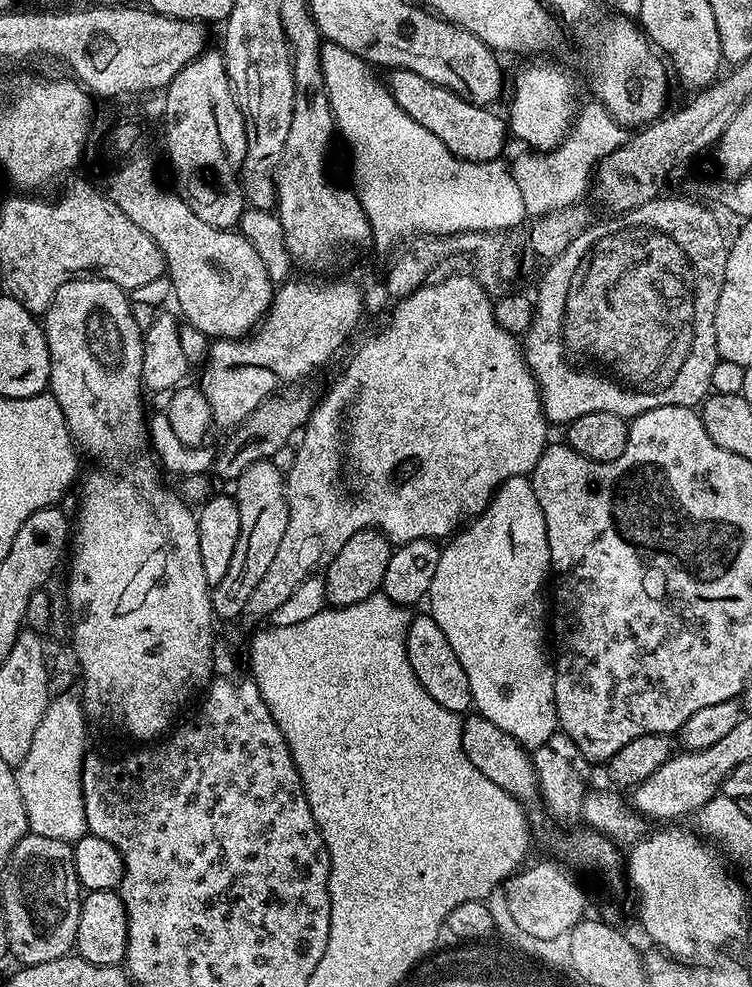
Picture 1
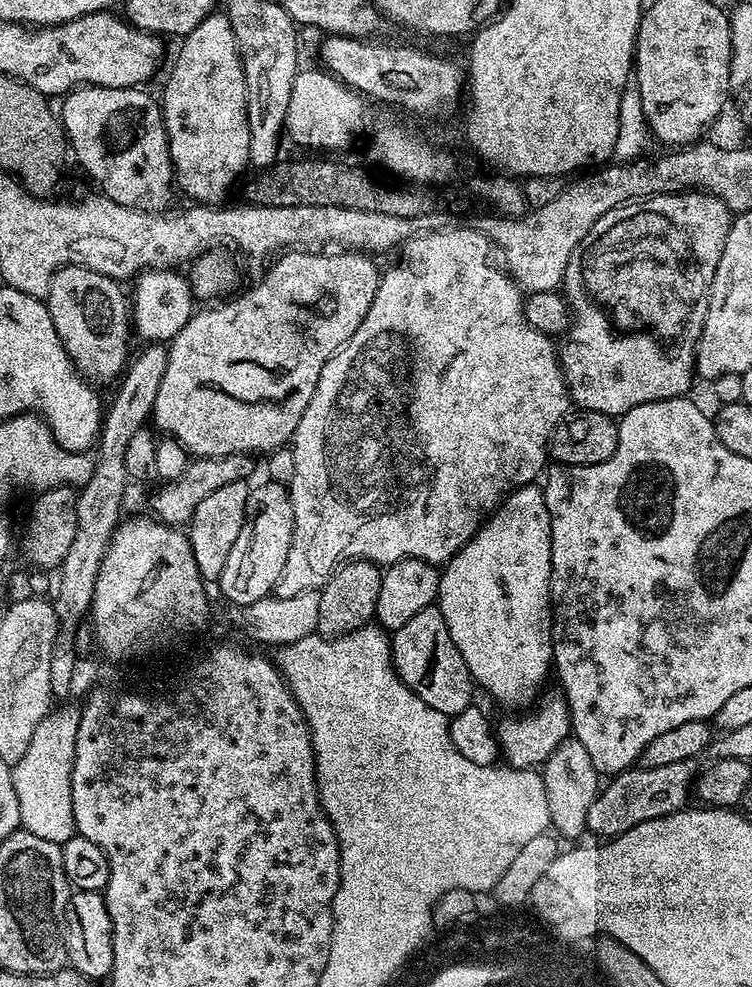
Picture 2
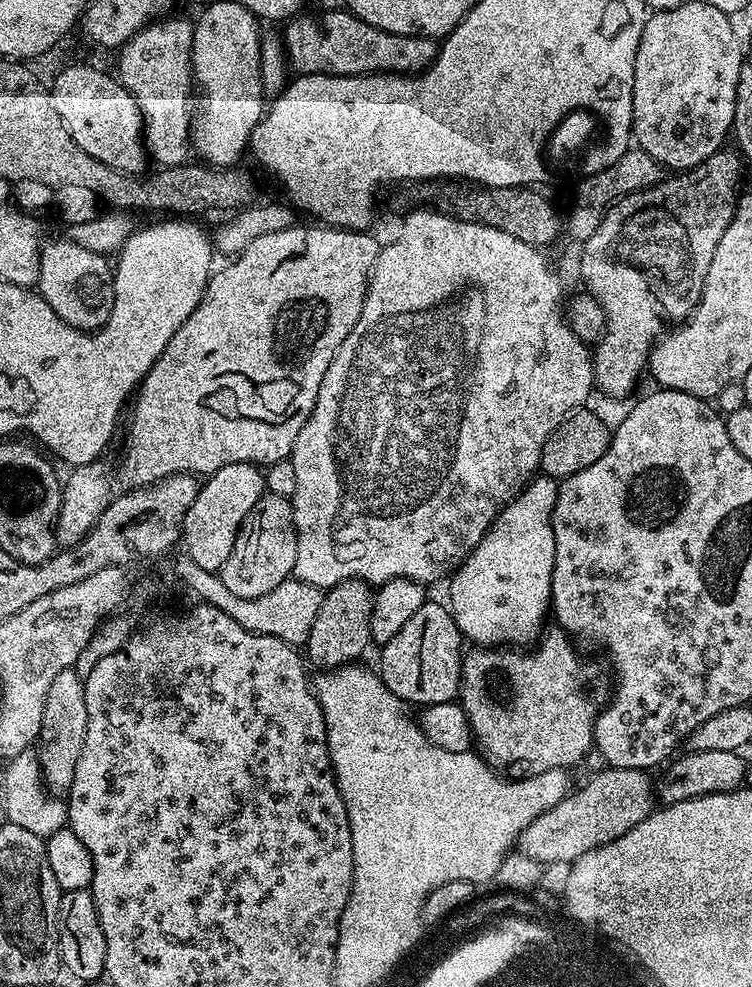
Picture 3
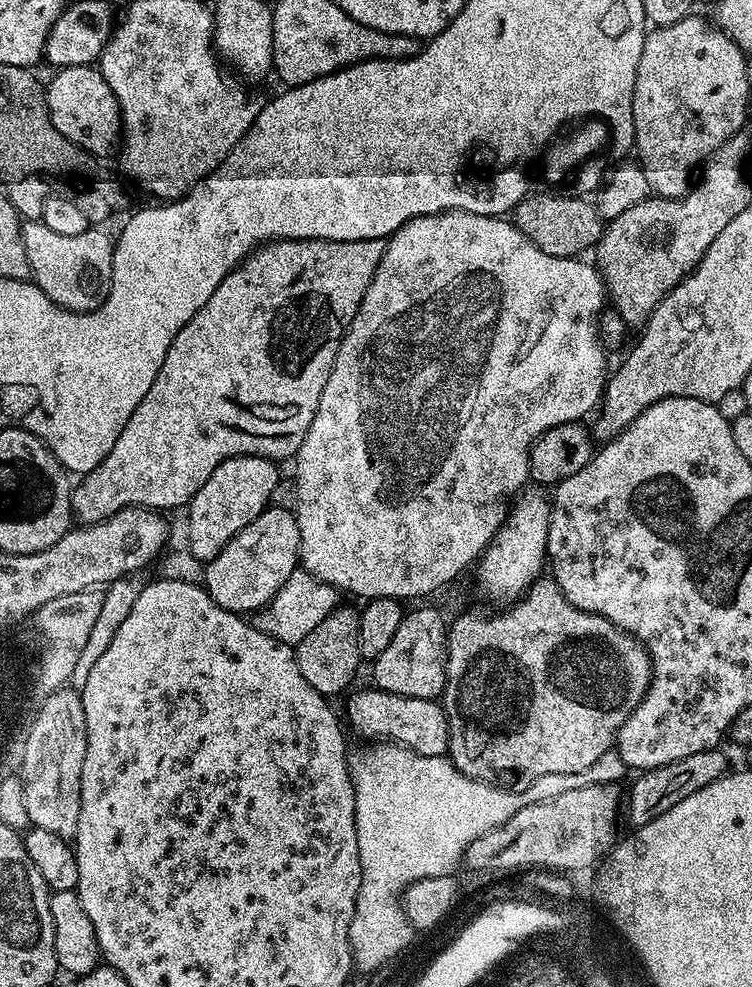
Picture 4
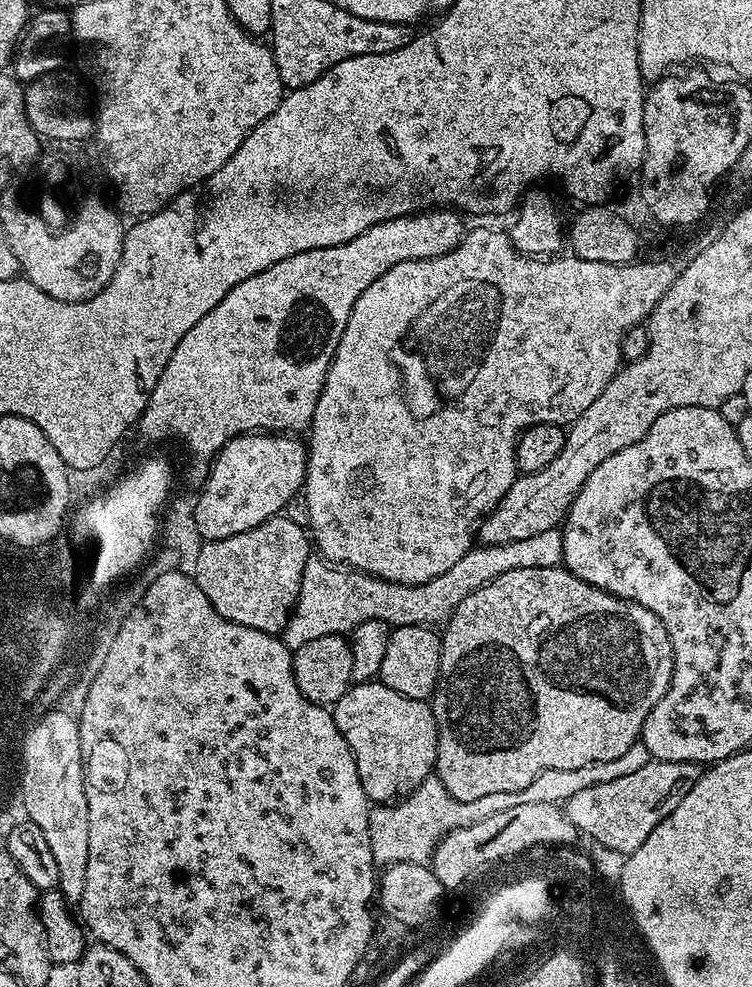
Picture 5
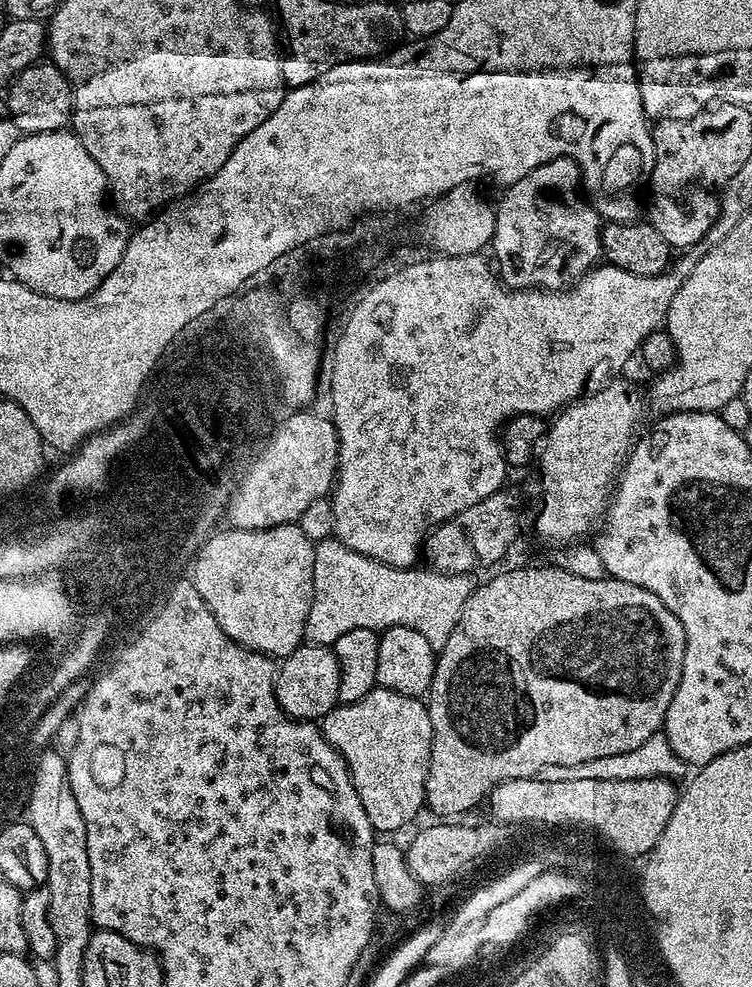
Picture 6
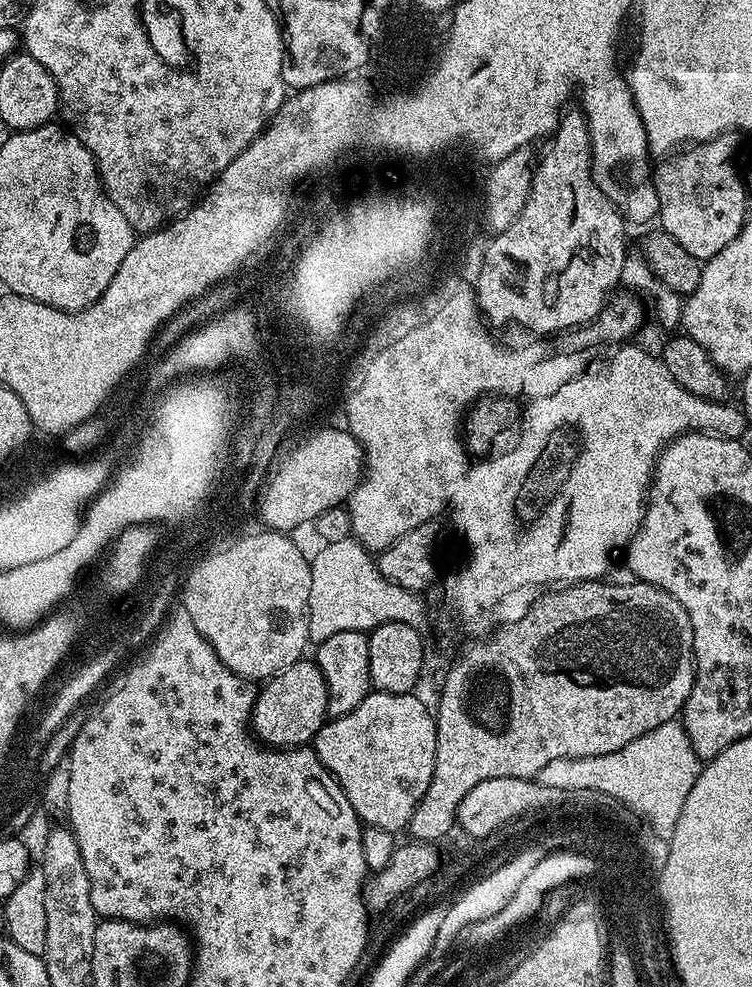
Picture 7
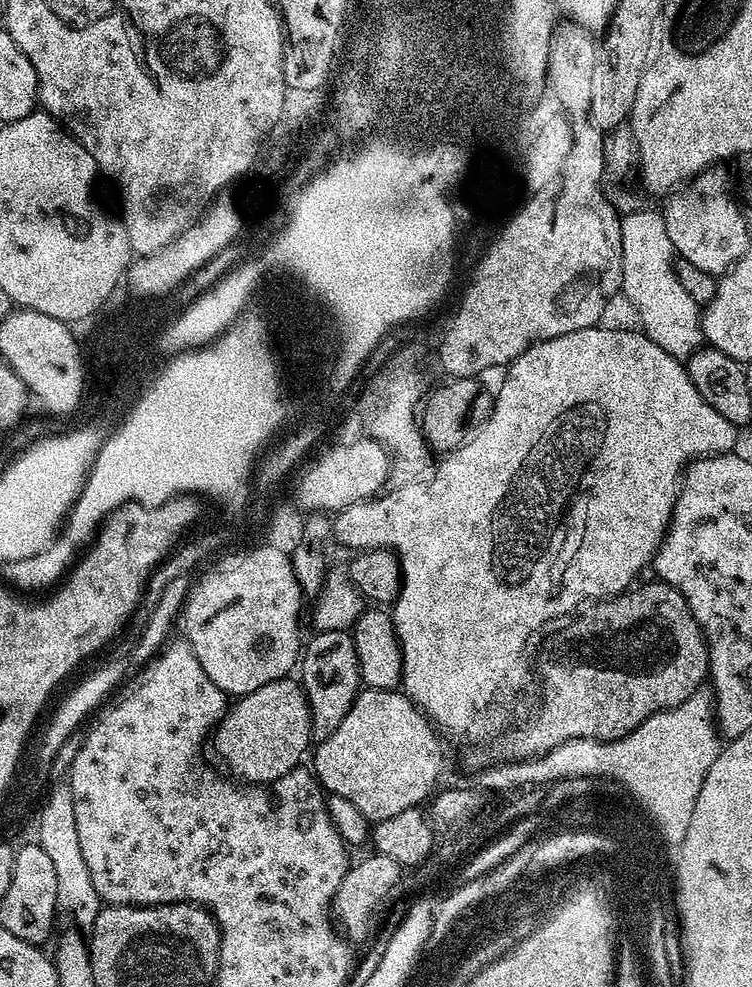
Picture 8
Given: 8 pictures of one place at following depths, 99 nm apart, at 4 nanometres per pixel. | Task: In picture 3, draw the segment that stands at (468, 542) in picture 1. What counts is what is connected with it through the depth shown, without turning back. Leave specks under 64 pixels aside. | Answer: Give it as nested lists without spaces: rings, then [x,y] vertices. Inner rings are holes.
[[[543,474],[529,480],[496,515],[482,542],[451,573],[446,603],[465,641],[473,640],[476,646],[528,646],[541,635],[540,623],[552,603],[556,553],[552,511],[557,487],[557,481]]]

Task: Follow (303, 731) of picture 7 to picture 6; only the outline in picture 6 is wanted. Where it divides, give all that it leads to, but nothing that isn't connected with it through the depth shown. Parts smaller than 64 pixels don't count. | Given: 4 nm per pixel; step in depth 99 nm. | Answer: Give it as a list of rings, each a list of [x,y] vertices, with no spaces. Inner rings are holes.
[[[299,644],[290,655],[279,661],[276,673],[276,701],[280,703],[281,710],[293,720],[306,720],[309,722],[323,721],[326,714],[335,708],[338,703],[338,686],[340,685],[340,667],[338,658],[332,653],[331,647],[322,644]]]

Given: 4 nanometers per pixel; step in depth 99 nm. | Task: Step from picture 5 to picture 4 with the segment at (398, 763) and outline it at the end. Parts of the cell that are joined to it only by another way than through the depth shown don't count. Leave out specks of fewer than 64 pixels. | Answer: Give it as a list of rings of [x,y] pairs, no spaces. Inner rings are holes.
[[[369,686],[365,692],[356,692],[348,700],[348,720],[364,736],[383,738],[388,742],[404,744],[418,754],[443,756],[448,752],[448,739],[452,737],[448,729],[448,713],[443,703],[422,698],[405,698],[398,694],[382,692]]]

